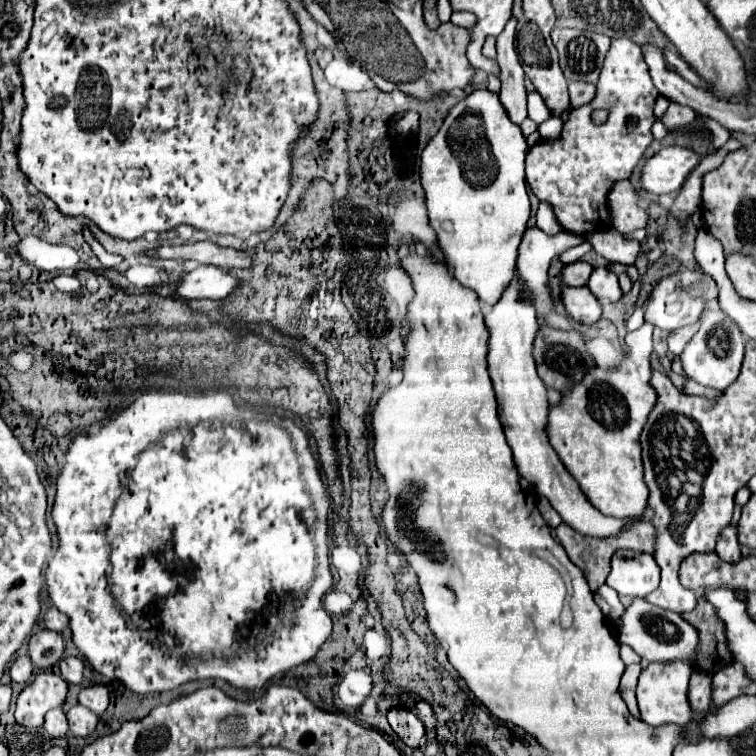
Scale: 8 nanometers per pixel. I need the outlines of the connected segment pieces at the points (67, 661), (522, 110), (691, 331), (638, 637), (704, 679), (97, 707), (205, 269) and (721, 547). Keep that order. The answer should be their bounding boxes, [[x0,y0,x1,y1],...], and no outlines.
[[60,656,84,684],[496,16,526,124],[668,324,700,354],[616,598,698,666],[690,670,712,712],[78,684,110,714],[176,266,240,300],[714,524,742,562]]

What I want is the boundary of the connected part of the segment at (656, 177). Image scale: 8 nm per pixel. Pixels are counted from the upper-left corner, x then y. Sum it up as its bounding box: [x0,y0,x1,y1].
[642,148,700,196]

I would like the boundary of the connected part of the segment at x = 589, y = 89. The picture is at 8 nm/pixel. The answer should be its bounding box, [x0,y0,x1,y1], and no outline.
[570,82,596,108]

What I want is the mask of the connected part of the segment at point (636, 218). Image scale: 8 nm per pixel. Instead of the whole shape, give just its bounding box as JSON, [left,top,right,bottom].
[608,180,648,234]

